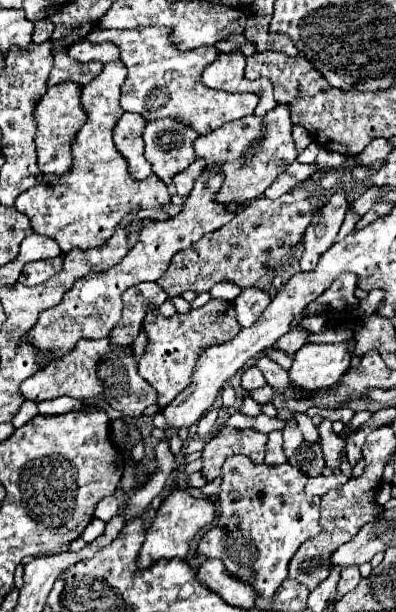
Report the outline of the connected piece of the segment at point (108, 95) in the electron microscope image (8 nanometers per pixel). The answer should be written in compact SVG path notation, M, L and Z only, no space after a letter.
M112 61L96 81L82 87L80 107L88 119L72 139L72 165L68 173L44 175L36 187L24 191L16 199L18 211L30 217L32 231L52 237L64 253L74 247L90 249L104 243L132 211L158 209L170 203L170 193L162 179L156 173L144 181L132 179L132 175L128 175L126 159L118 155L114 147L112 131L124 113L120 107L120 87L126 73L122 61Z

